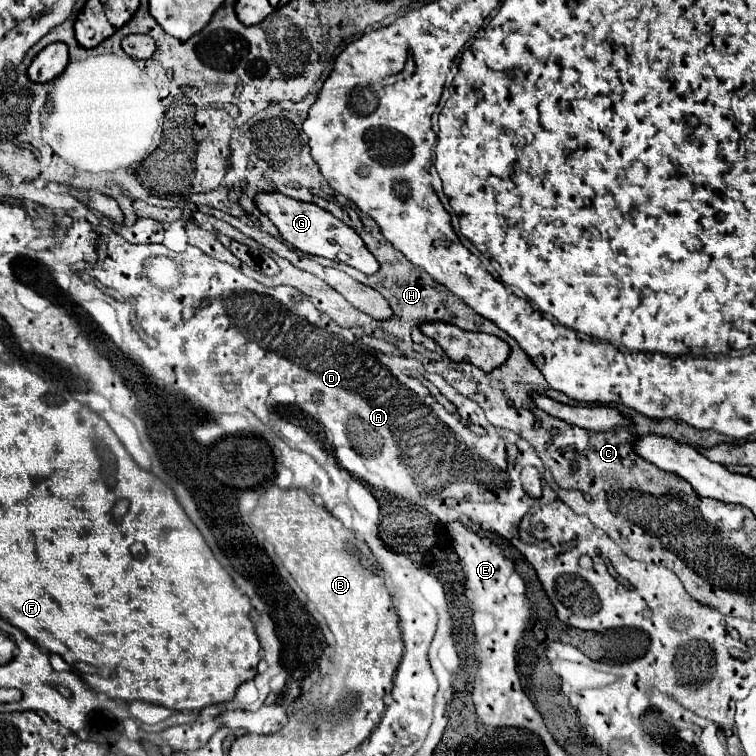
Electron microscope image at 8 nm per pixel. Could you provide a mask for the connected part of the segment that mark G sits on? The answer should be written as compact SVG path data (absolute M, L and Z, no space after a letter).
M261 193L255 197L255 203L261 209L261 213L265 213L273 221L273 225L279 229L285 243L289 243L291 247L295 247L303 253L321 255L325 259L347 263L347 265L351 265L367 275L373 275L375 271L379 271L377 259L365 247L361 237L351 227L347 227L341 219L333 217L331 213L321 209L319 205L297 201L297 199L285 197L283 193Z

